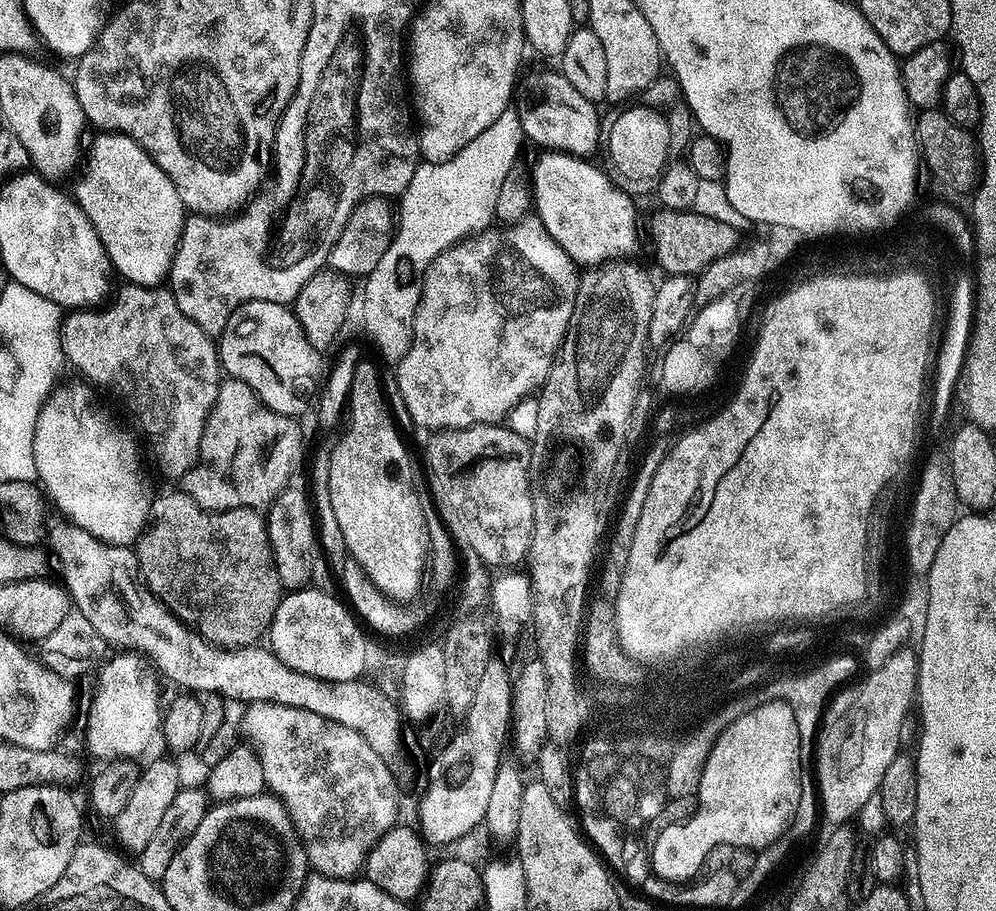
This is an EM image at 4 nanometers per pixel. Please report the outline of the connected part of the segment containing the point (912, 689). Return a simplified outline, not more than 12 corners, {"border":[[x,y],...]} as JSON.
{"border":[[900,648],[829,699],[818,808],[844,826],[901,755],[920,662]]}

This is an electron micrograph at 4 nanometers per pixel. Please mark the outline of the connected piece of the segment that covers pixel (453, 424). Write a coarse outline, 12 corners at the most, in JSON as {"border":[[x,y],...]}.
{"border":[[535,214],[424,271],[397,390],[420,428],[507,421],[581,273]]}

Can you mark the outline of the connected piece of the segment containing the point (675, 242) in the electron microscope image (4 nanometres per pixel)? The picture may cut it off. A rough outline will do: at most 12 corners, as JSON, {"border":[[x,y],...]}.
{"border":[[666,207],[652,216],[665,273],[699,274],[736,251],[738,229]]}

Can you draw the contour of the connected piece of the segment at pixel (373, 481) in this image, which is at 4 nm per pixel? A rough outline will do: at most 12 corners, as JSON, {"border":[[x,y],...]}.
{"border":[[368,358],[354,368],[330,506],[349,557],[415,601],[429,559],[412,460]]}

